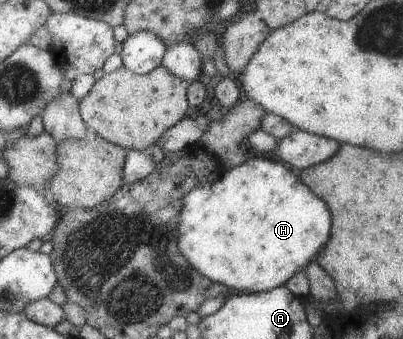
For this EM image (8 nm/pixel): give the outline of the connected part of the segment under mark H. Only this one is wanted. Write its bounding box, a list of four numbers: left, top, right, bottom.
[178,157,332,293]

